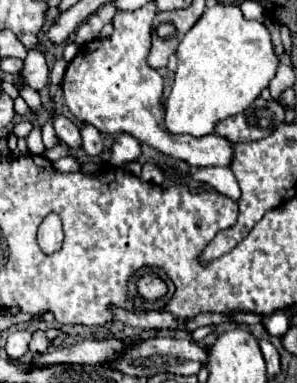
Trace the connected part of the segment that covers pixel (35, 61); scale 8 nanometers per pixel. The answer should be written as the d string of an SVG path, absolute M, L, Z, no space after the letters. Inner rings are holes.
M30 50L26 60L24 60L24 70L22 70L24 78L28 84L38 84L38 86L46 86L48 84L48 66L46 66L46 58L42 52L38 50Z

